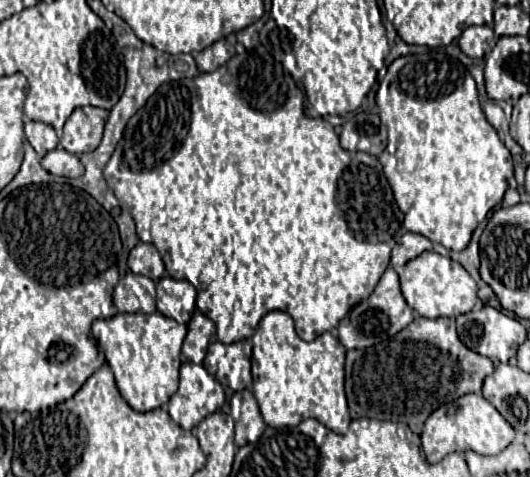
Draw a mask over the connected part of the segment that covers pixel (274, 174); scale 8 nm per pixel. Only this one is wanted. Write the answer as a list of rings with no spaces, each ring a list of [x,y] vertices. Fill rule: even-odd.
[[[248,50],[246,54],[232,56],[222,68],[214,72],[198,74],[196,78],[184,78],[176,82],[162,84],[130,120],[124,130],[120,144],[116,146],[112,158],[104,168],[104,178],[114,190],[114,196],[130,208],[134,218],[138,238],[142,242],[152,242],[164,264],[166,272],[176,280],[188,280],[196,288],[196,306],[216,324],[218,340],[232,344],[250,338],[260,322],[260,318],[270,310],[284,310],[292,316],[296,332],[302,340],[314,340],[322,332],[338,326],[338,322],[350,312],[354,304],[368,298],[378,284],[380,276],[390,264],[390,252],[396,244],[394,234],[400,228],[392,214],[392,190],[382,172],[380,162],[366,158],[366,168],[356,172],[350,168],[352,156],[340,146],[339,136],[334,128],[322,118],[308,118],[304,114],[304,94],[292,80],[292,76],[276,62],[268,52]]]

